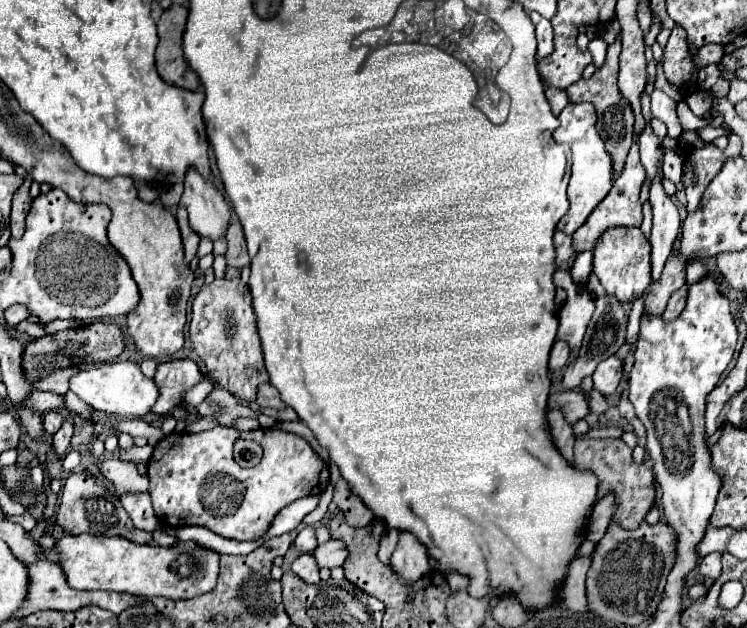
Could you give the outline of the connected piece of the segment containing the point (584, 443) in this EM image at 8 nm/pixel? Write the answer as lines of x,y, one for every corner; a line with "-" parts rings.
580,438
576,442
576,468
586,468
594,470
594,474
600,480
600,492
598,498
606,496
610,490
616,492
616,502
618,502
618,512
614,518
626,528
634,530
648,514
648,510
654,504
654,470
652,470
652,460
646,458
642,464
632,464
632,448
628,448
622,440
592,440
592,438

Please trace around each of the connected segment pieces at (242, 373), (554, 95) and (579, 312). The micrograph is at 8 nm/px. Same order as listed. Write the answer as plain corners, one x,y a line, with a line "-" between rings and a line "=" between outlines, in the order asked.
228,266
222,280
214,280
202,286
192,302
192,320
188,332
194,350
204,360
214,384
222,386
240,400
252,402
256,398
256,386
260,382
268,382
268,372
262,360
252,296
248,284
240,280
238,268
=
548,86
548,88
546,88
546,98
548,98
548,102
550,102
550,106
552,106
552,112
554,112
556,116
558,116
558,114
564,110
564,106
568,104
566,90
562,90
562,88
=
566,272
556,274
558,286
566,288
568,292
568,300
560,310
560,328
556,338
564,338
570,344
572,352
576,352
582,344
586,326
594,314
594,298
586,286
574,286
574,282
564,282
564,278
570,276

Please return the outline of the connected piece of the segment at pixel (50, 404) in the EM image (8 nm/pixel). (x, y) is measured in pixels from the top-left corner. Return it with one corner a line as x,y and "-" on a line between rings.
34,390
32,398
28,398
28,406
36,408
36,410
42,410
42,412
60,410
60,408
64,408
64,398
58,396
58,394
52,394
52,392

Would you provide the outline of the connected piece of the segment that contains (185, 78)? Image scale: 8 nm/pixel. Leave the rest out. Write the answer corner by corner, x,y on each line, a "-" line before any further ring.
174,4
172,8
164,10
158,20
158,48
156,48
156,68
164,82
186,88
198,90
200,80
198,74
190,68
182,52
182,34
188,20
188,8

